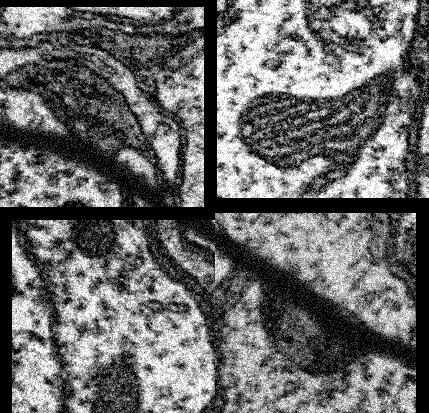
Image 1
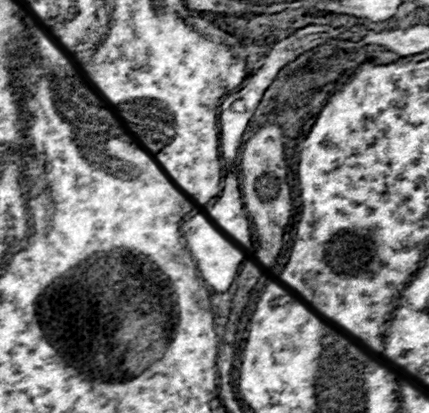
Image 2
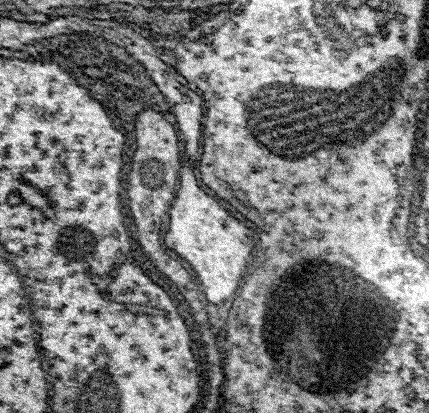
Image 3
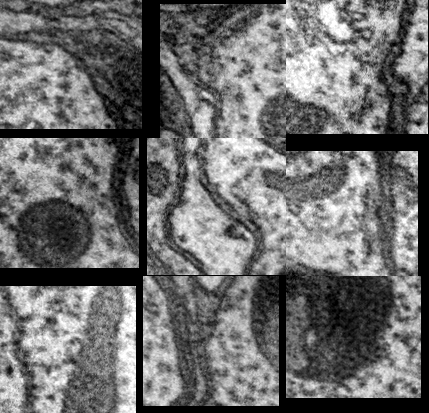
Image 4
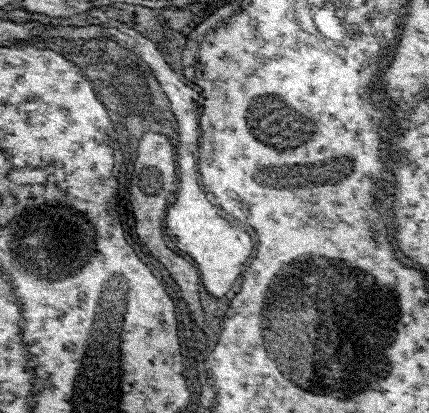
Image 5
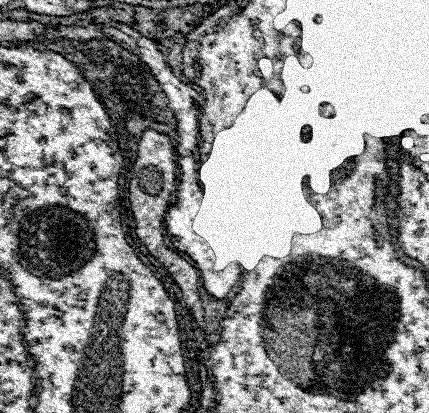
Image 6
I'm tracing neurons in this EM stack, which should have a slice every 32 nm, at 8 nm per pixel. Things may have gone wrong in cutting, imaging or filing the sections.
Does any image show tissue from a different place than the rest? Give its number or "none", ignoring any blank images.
none

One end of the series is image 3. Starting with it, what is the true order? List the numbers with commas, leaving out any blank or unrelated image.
3, 1, 2, 4, 6, 5

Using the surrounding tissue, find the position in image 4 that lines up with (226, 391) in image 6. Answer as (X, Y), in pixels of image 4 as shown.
(218, 383)

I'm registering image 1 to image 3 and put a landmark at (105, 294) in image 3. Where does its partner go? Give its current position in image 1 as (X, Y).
(124, 291)

